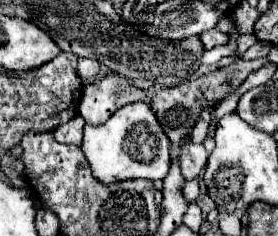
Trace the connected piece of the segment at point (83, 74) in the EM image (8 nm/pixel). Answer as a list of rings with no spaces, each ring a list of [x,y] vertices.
[[[80,58],[80,62],[78,62],[78,76],[82,80],[94,78],[98,72],[100,72],[100,62],[94,59]]]

